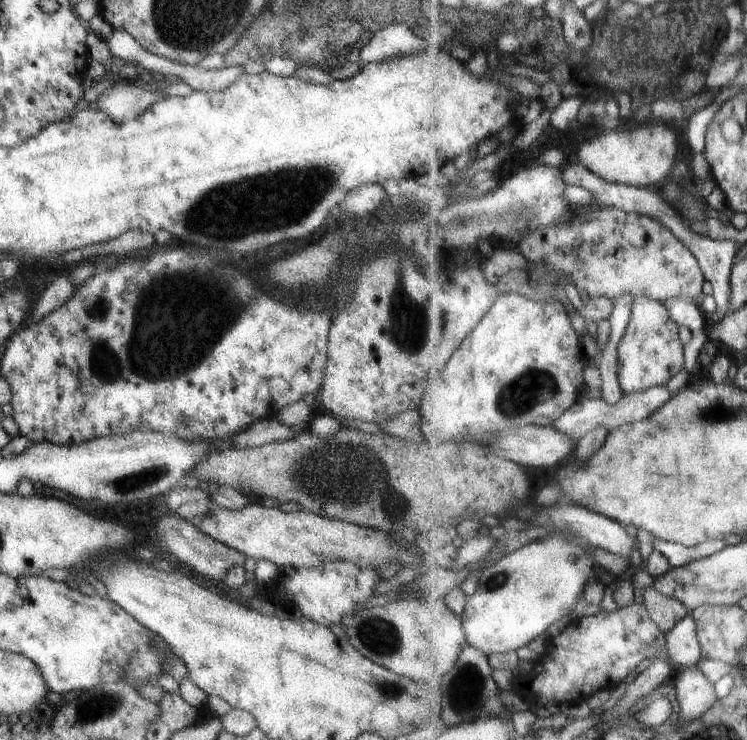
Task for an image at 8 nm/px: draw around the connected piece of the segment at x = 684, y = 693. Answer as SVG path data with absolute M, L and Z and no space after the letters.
M699 667L681 668L675 683L682 706L682 722L702 718L720 700L716 684Z

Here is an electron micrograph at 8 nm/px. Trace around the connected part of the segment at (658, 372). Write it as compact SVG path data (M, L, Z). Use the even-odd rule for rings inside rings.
M648 296L635 298L632 322L619 348L619 377L625 394L648 392L654 386L666 386L682 369L687 369L679 327L665 303L650 300Z

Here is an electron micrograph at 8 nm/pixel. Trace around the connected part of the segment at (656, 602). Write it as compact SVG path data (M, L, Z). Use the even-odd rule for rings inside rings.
M642 590L643 604L650 610L650 618L657 621L658 628L668 634L687 614L686 606L676 598L671 598L652 590Z

